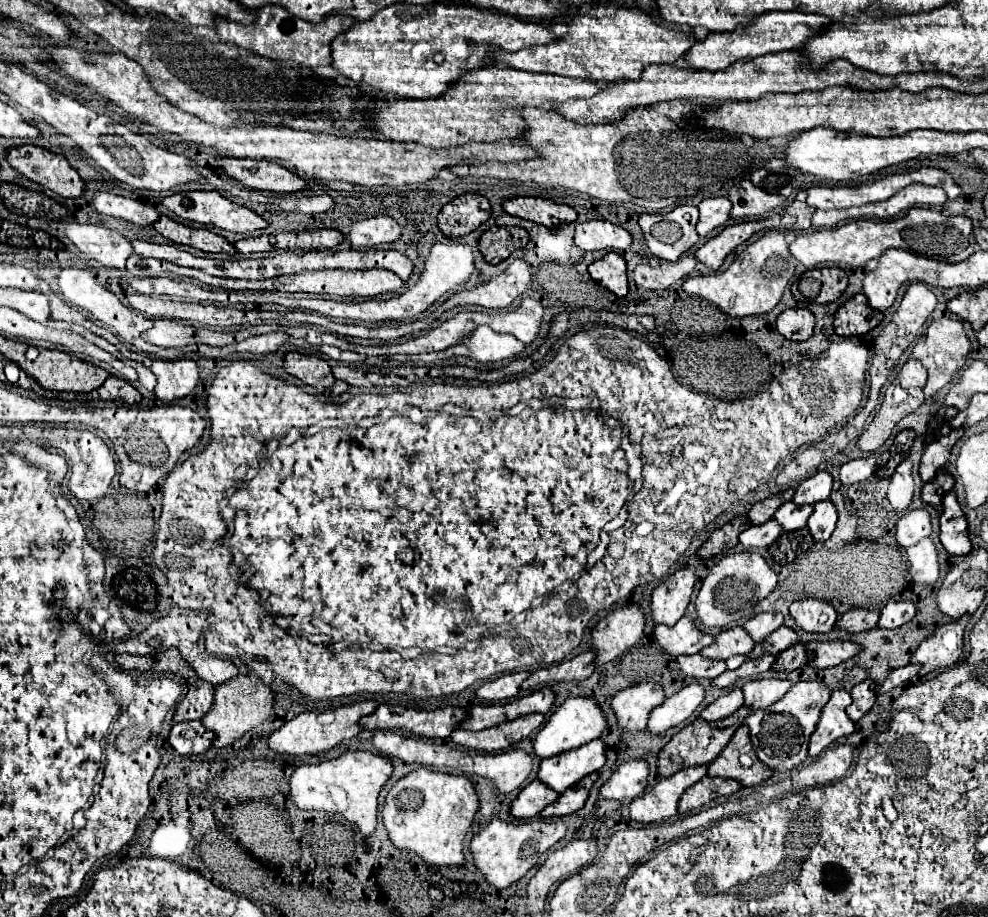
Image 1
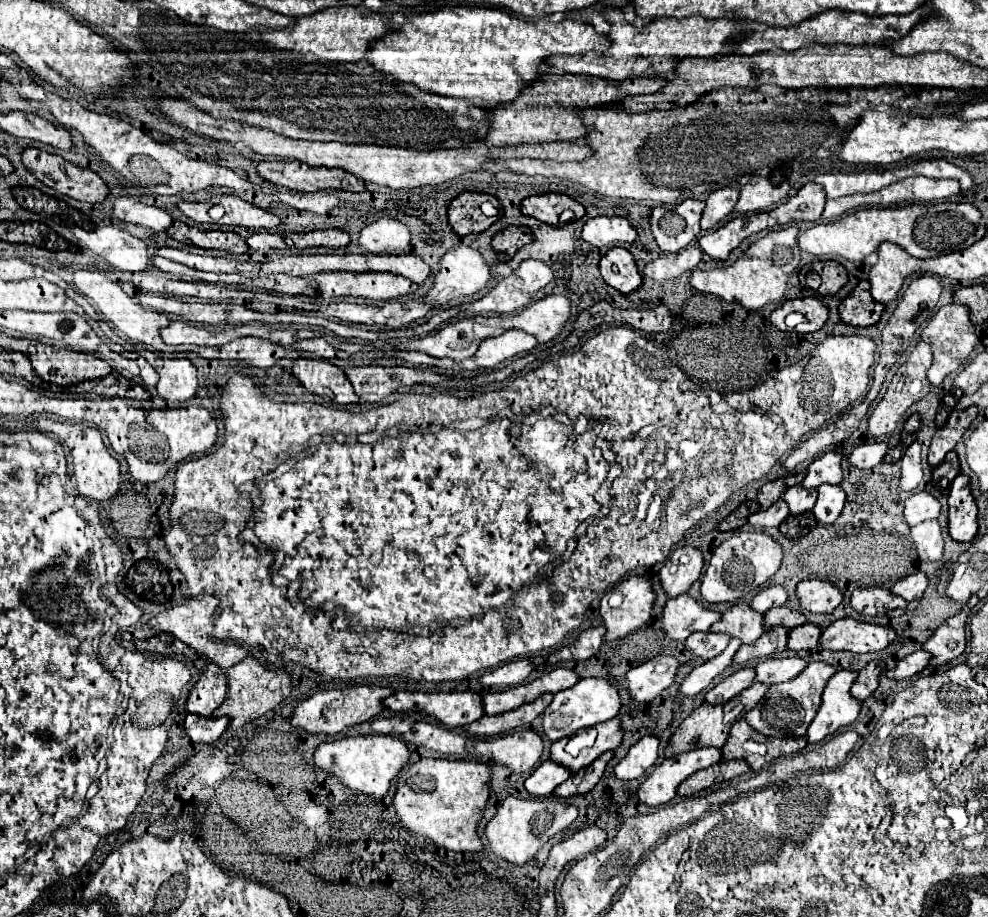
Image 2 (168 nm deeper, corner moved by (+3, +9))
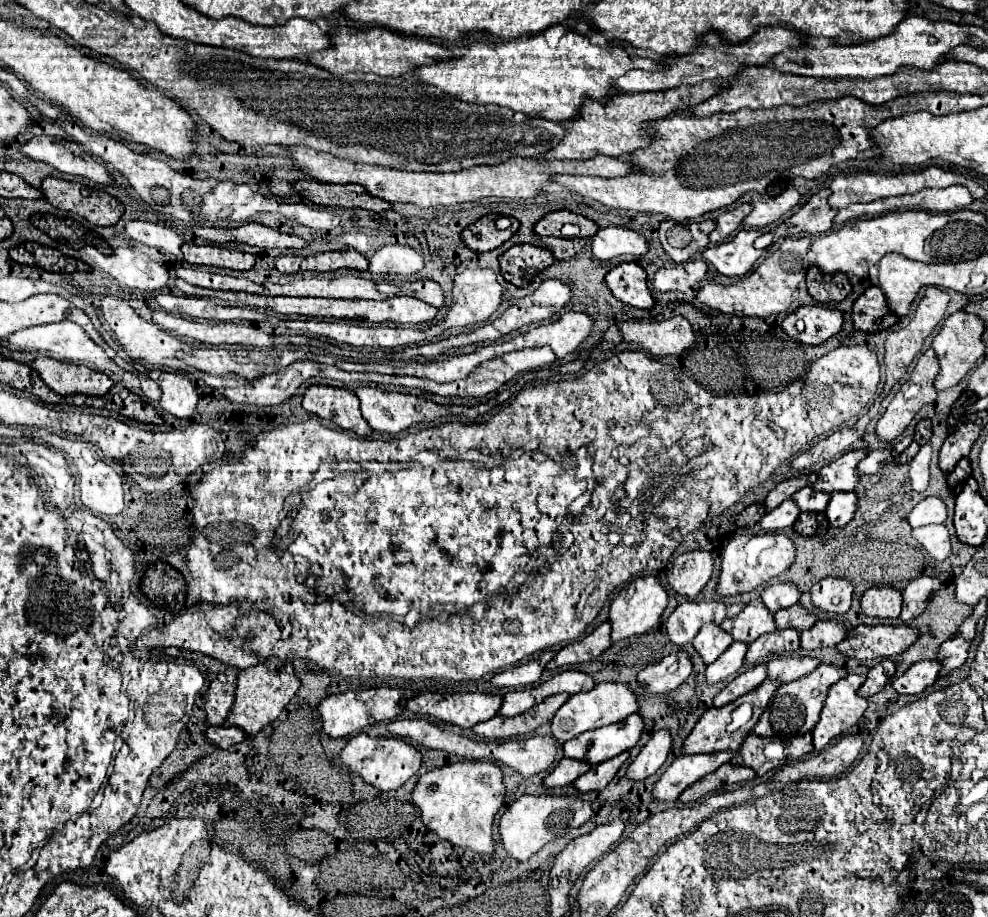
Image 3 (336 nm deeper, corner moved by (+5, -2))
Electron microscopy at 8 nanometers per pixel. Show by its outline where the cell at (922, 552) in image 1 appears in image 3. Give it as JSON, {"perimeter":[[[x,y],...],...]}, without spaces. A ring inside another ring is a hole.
{"perimeter":[[[930,524],[922,528],[914,528],[912,536],[924,546],[924,550],[934,560],[946,560],[950,554],[950,534],[944,524]]]}

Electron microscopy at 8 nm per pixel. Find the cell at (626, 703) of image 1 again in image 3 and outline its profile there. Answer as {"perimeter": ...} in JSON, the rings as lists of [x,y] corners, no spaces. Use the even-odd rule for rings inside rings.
{"perimeter":[[[674,652],[662,658],[654,666],[646,666],[638,674],[638,682],[646,684],[646,690],[652,694],[668,694],[676,690],[692,672],[692,660],[686,652]]]}

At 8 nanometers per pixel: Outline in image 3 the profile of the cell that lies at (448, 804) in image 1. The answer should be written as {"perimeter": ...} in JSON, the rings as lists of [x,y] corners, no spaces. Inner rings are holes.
{"perimeter":[[[460,760],[420,776],[412,798],[414,804],[422,810],[424,824],[442,840],[448,840],[454,846],[470,848],[478,854],[492,854],[492,824],[494,816],[504,804],[504,794],[506,788],[500,766],[484,760]]]}

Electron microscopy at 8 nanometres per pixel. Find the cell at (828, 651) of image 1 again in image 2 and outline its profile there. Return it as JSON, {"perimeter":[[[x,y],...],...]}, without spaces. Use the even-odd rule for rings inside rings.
{"perimeter":[[[838,619],[822,629],[820,649],[868,653],[884,649],[892,639],[894,631],[890,627],[860,623],[854,619]]]}

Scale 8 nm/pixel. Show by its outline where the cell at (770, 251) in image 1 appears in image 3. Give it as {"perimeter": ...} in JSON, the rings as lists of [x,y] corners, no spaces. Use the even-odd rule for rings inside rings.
{"perimeter":[[[786,238],[770,258],[766,258],[756,270],[746,274],[740,282],[730,286],[718,282],[704,284],[702,290],[698,290],[698,300],[714,310],[720,310],[724,314],[734,314],[734,316],[768,318],[770,314],[786,314],[792,304],[792,294],[806,278],[810,266],[808,264],[810,244],[812,244],[810,238]]]}

